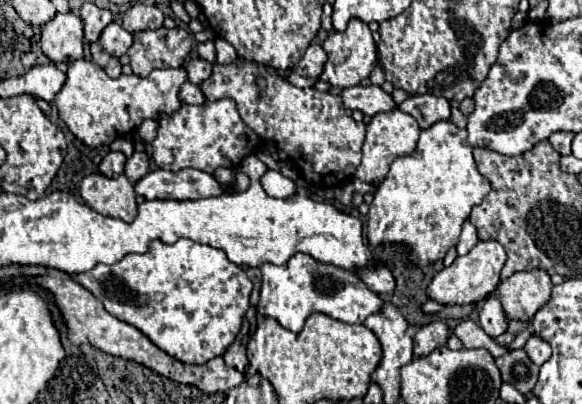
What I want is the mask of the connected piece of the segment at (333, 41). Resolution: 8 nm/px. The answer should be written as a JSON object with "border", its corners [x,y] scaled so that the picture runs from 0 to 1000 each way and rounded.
{"border":[[[605,45],[591,79],[570,74],[564,84],[564,94],[557,99],[553,119],[560,124],[564,144],[548,193],[553,200],[567,203],[570,213],[581,213],[581,218],[601,218],[601,213],[619,208],[619,198],[632,193],[636,173],[646,158],[646,109],[639,99],[639,79],[636,79],[632,59],[625,59],[615,45]]]}

